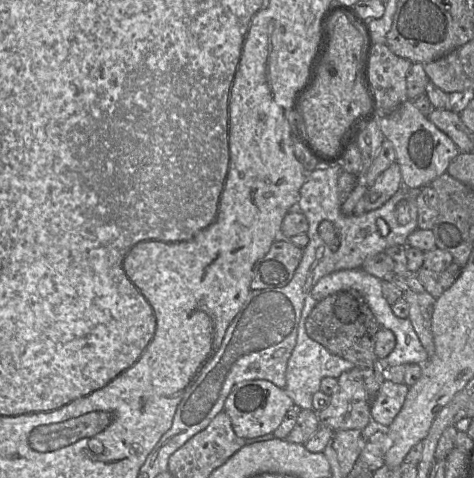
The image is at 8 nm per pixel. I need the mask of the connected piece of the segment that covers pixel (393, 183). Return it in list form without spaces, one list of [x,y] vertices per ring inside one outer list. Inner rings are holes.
[[[395,161],[383,171],[365,193],[366,212],[375,210],[387,202],[402,185],[399,164]]]

